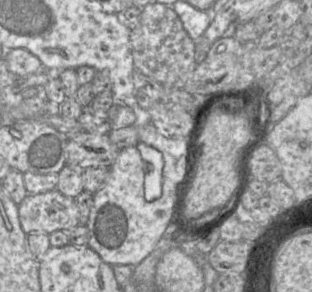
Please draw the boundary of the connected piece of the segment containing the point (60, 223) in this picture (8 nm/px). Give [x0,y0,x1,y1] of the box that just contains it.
[18,189,79,234]

